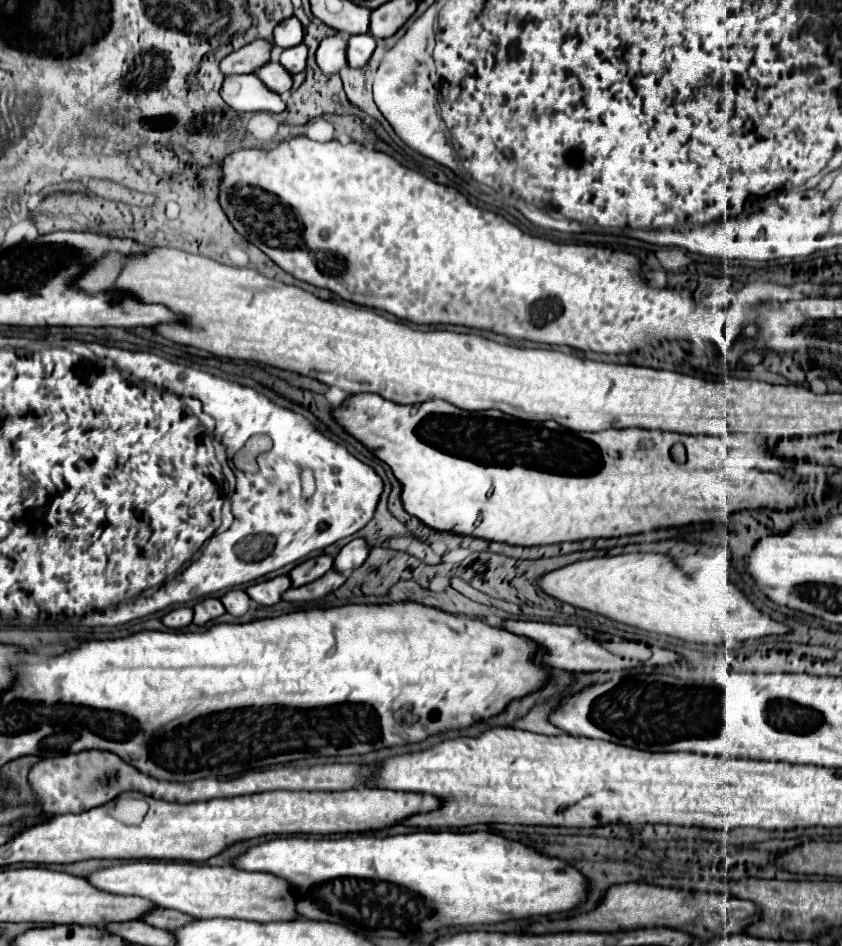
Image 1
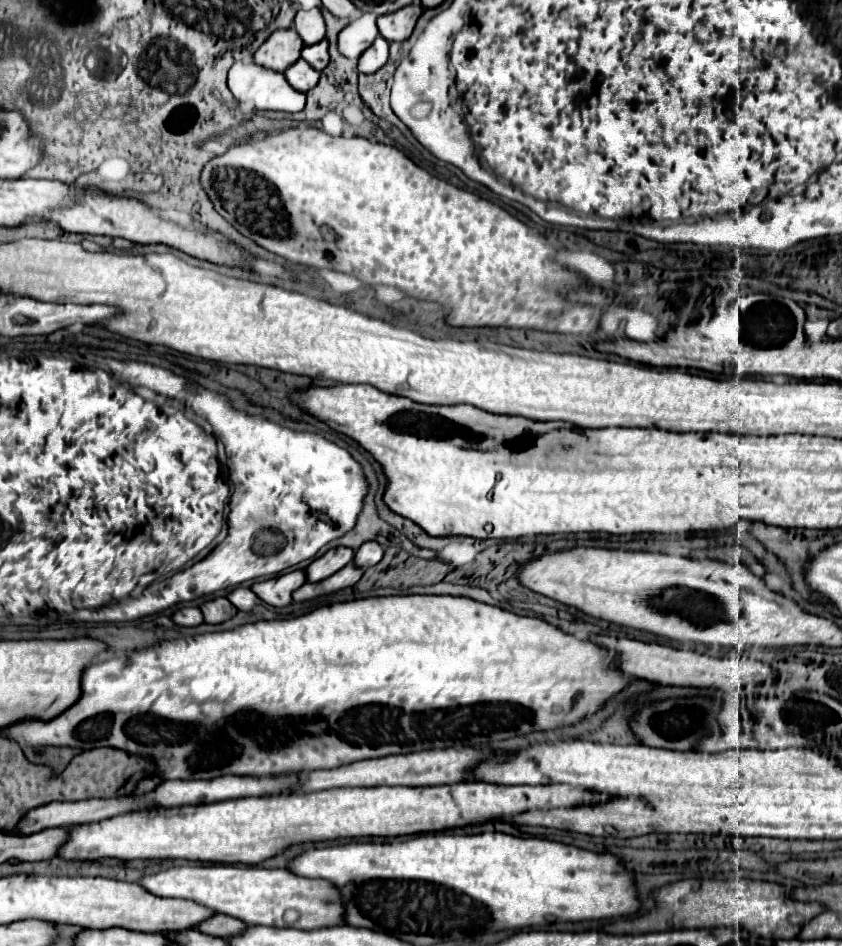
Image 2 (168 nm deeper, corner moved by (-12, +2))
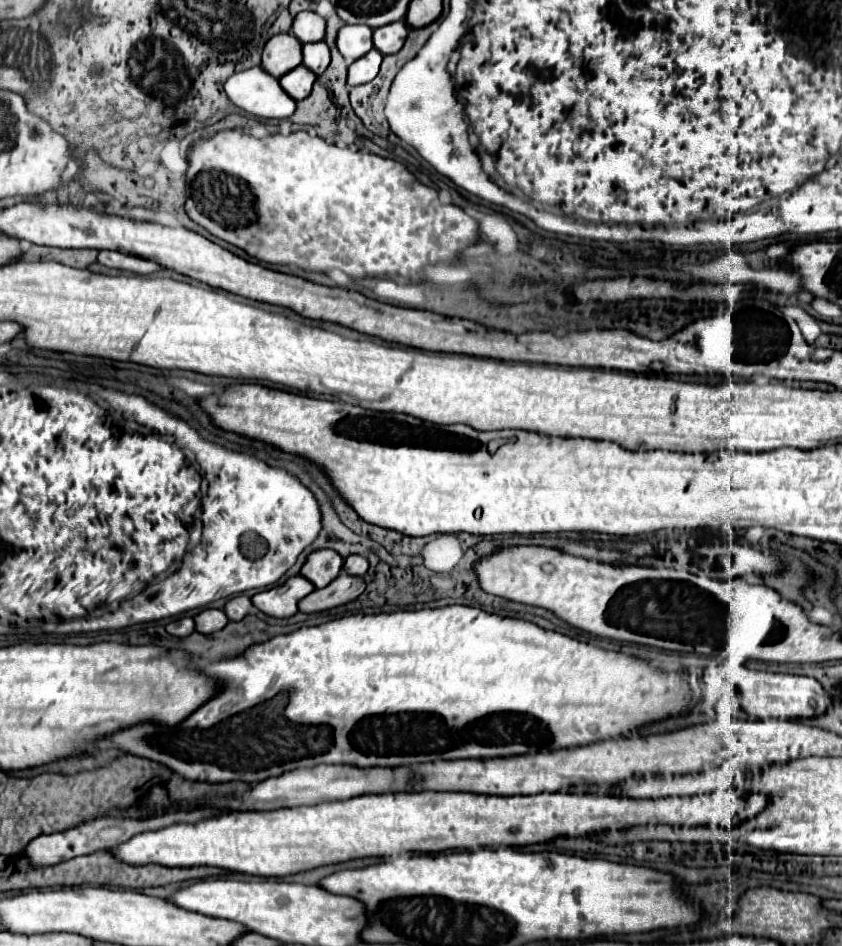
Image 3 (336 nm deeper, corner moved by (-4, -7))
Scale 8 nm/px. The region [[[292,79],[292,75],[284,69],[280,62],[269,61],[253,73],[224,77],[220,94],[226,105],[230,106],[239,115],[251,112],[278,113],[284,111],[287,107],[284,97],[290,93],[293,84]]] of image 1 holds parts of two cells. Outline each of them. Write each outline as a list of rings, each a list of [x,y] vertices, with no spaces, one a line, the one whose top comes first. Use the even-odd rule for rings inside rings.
[[[280,62],[264,63],[264,66],[260,66],[253,73],[269,90],[272,90],[272,93],[278,94],[280,97],[289,95],[293,78]]]
[[[254,73],[224,77],[220,94],[239,115],[253,112],[278,113],[287,107],[285,98],[272,93]]]

